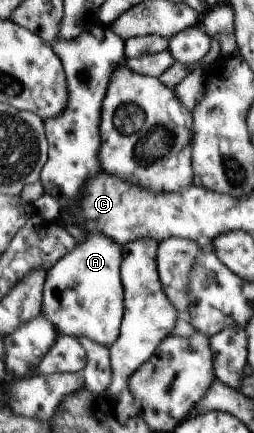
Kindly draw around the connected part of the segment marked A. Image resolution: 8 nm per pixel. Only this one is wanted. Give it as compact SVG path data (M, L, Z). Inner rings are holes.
M84 229L84 231L88 231L84 240L76 243L70 252L66 252L58 262L47 268L46 278L42 284L40 314L45 314L46 320L52 322L52 328L57 335L70 335L74 338L84 336L100 346L109 348L118 336L123 315L123 294L119 275L122 248L104 234L98 234L97 229Z

